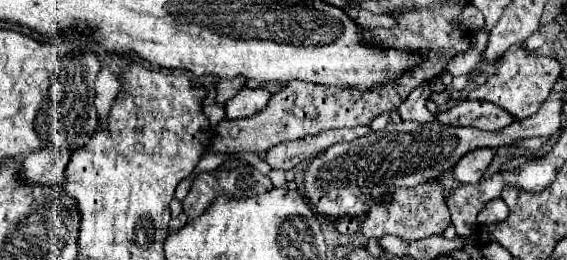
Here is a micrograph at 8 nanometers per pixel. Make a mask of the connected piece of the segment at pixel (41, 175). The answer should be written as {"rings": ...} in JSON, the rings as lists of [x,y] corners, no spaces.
{"rings":[[[53,147],[33,151],[21,163],[21,177],[27,183],[43,183],[43,185],[63,183],[69,157],[71,151],[67,147],[55,147],[55,163],[53,163]]]}

